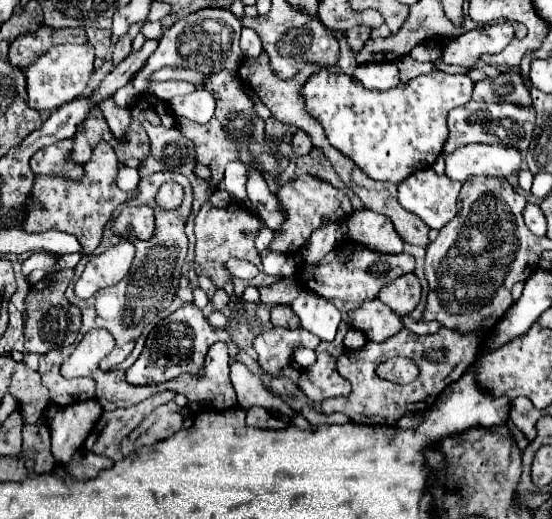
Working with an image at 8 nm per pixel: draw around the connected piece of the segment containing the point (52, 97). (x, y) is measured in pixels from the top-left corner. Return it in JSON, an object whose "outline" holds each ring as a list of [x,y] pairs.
{"outline":[[[90,43],[84,45],[54,45],[42,57],[38,57],[30,67],[24,69],[26,89],[28,89],[28,105],[38,111],[54,111],[64,103],[74,101],[82,95],[90,75],[94,71],[94,47]]]}

